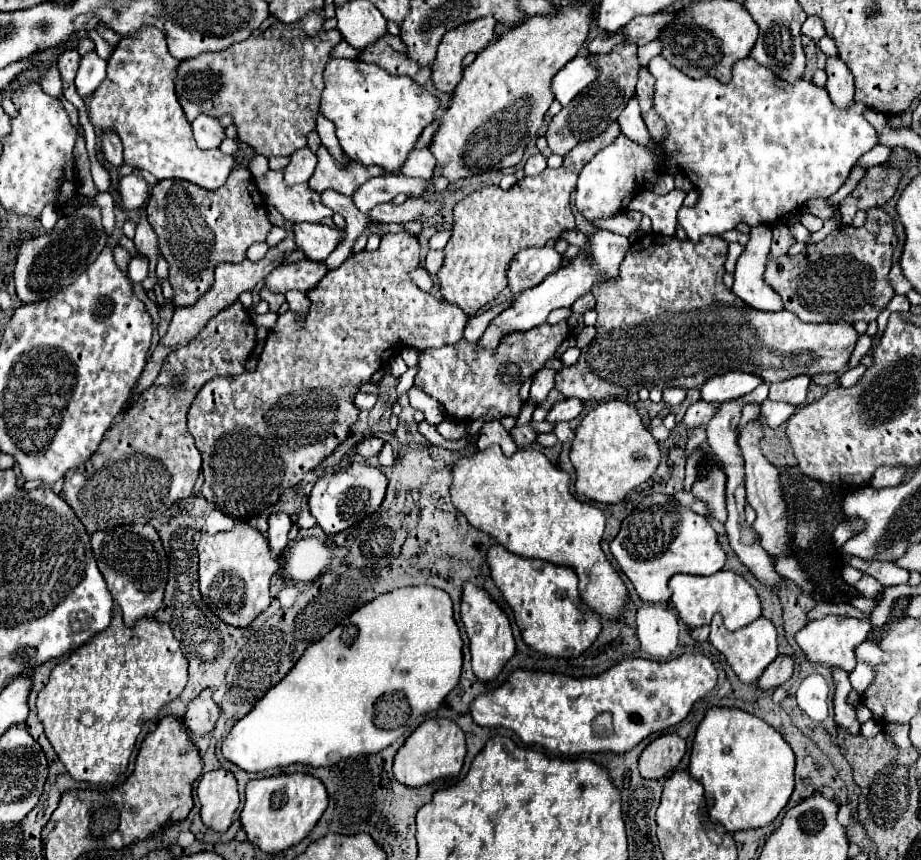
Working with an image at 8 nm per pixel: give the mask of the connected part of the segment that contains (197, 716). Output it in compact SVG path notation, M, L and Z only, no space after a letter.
M203 690L199 696L195 696L187 704L187 714L183 722L195 736L205 736L215 728L215 722L219 718L219 706L211 698L213 690Z

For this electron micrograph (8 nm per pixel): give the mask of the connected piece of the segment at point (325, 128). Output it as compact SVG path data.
M321 112L315 116L315 126L317 126L315 130L317 130L323 146L327 146L331 150L331 154L335 154L335 160L339 160L339 164L347 164L347 156L339 148L339 140L335 136L335 128L333 128L333 124Z

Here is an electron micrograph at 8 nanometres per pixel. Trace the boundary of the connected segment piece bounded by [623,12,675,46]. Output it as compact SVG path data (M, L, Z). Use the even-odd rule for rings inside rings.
M659 12L659 16L637 16L623 28L623 32L629 36L627 42L645 46L651 40L657 40L663 32L663 28L675 20L675 12Z

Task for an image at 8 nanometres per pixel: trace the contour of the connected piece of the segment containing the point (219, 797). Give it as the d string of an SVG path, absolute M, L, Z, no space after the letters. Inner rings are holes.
M219 768L203 774L197 786L197 796L201 802L201 818L205 826L225 832L231 826L233 814L239 806L237 780L233 772Z

